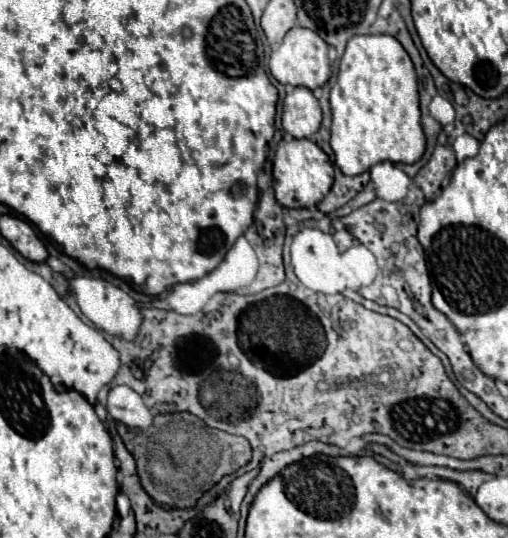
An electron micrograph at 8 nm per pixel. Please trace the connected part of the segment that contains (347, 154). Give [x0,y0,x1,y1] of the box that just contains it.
[330,35,426,175]

